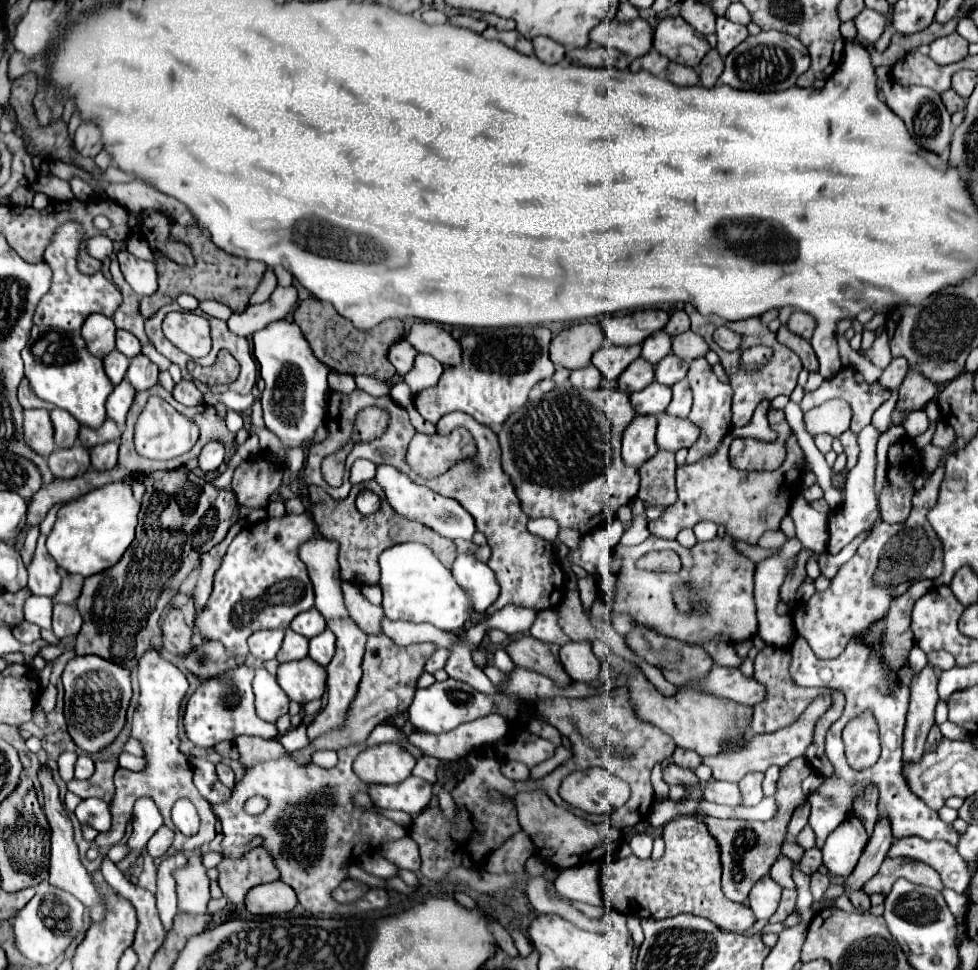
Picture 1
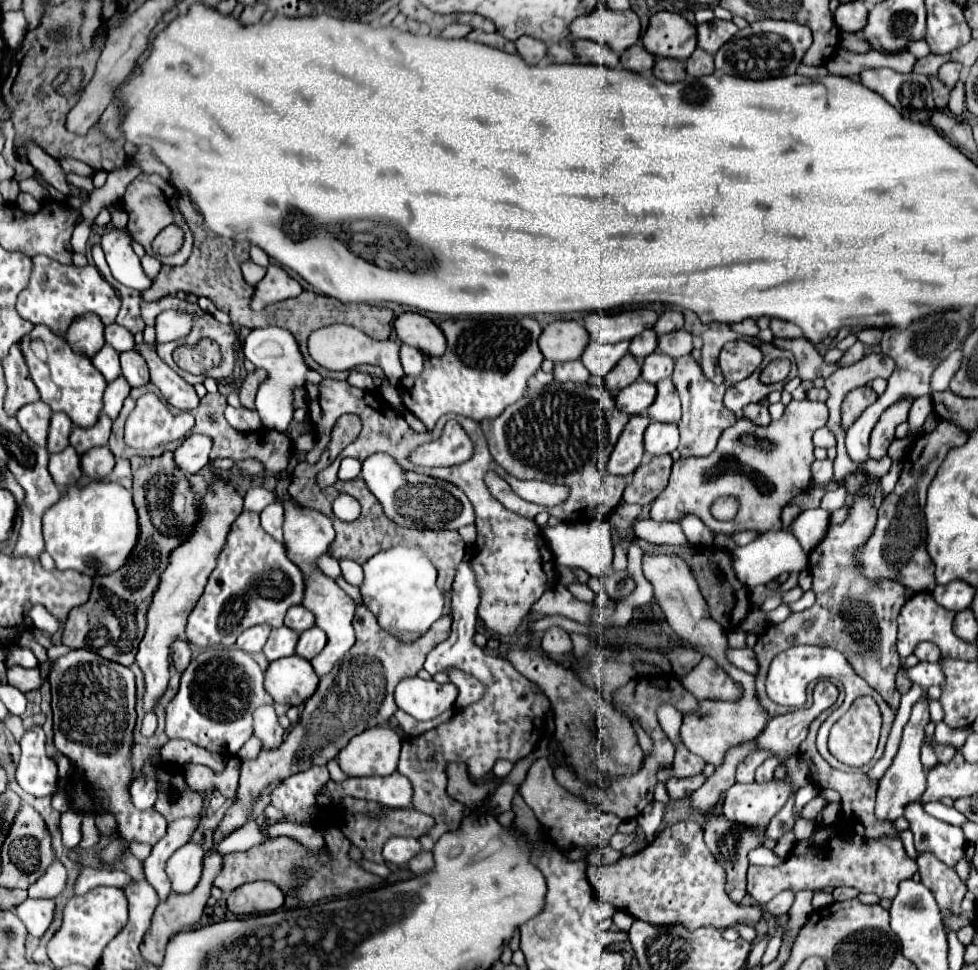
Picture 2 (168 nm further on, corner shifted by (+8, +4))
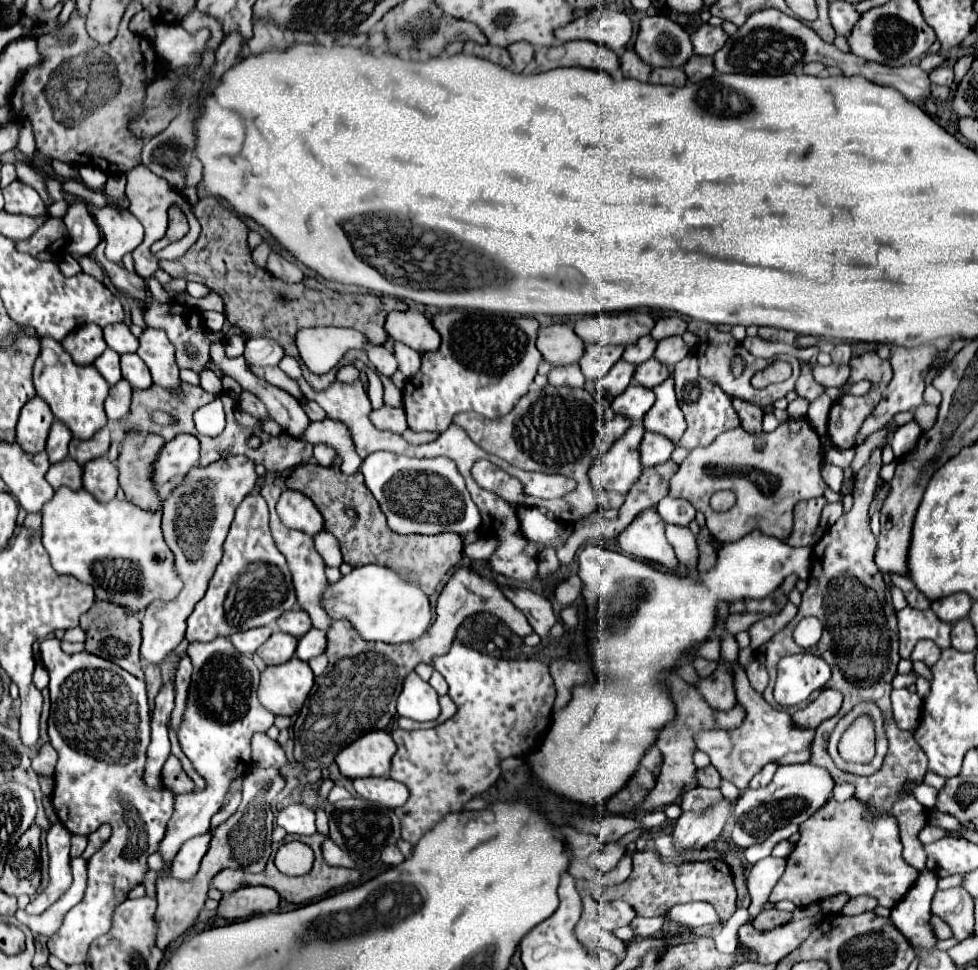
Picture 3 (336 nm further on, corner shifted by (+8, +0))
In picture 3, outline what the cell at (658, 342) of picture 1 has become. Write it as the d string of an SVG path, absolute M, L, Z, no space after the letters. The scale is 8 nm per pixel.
M646 336L646 338L640 338L638 342L626 346L622 358L626 362L632 362L634 366L638 366L638 364L646 362L648 358L652 358L654 356L654 350L656 350L656 340L650 338L650 336Z

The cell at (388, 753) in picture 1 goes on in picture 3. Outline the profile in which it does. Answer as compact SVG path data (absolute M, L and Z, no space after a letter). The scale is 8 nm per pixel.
M374 730L354 740L346 750L336 758L340 772L346 778L366 778L366 776L384 776L390 770L390 760L396 752L392 736L384 730Z

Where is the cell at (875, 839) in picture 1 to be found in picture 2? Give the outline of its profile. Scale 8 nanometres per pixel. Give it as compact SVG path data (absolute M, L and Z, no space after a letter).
M926 692L922 694L922 698L912 706L912 714L908 724L904 726L904 734L900 740L900 748L894 756L892 766L886 770L886 774L880 778L878 782L878 792L876 792L876 808L874 814L878 820L896 820L904 814L904 806L920 800L920 794L926 790L926 772L922 768L920 762L920 746L924 740L924 726L930 722L928 716L928 696Z

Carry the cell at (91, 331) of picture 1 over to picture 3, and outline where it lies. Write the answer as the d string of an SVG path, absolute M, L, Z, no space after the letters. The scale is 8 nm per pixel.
M84 324L62 340L62 348L72 356L76 364L92 364L106 350L102 328L98 328L96 324Z

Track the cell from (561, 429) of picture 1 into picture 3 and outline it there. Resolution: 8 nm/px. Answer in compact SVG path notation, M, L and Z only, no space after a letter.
M544 386L540 388L532 388L516 406L510 414L502 416L502 418L482 418L480 414L474 412L464 412L464 414L456 414L452 420L456 426L460 426L462 430L466 430L466 434L472 438L472 442L476 442L482 450L486 450L488 454L494 454L498 458L504 458L506 462L524 468L524 470L536 470L536 472L548 472L548 474L562 474L562 476L570 476L578 482L576 490L572 490L570 494L562 496L560 500L554 502L554 514L560 522L576 522L584 516L588 516L590 512L594 512L599 507L602 510L619 509L625 501L625 497L621 494L609 494L607 492L594 492L590 478L588 478L588 466L592 466L592 460L598 458L598 446L602 446L602 406L598 406L598 402L584 390L584 388L570 388L570 386Z

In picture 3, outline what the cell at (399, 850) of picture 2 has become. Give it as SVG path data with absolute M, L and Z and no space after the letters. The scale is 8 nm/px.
M386 846L386 850L382 850L382 862L388 864L388 866L394 866L394 864L400 864L404 860L404 856L400 854L400 850L396 846Z

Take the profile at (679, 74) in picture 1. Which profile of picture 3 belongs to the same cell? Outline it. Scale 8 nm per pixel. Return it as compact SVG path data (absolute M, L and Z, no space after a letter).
M654 68L650 76L652 84L672 84L672 86L684 86L686 74L682 68Z

